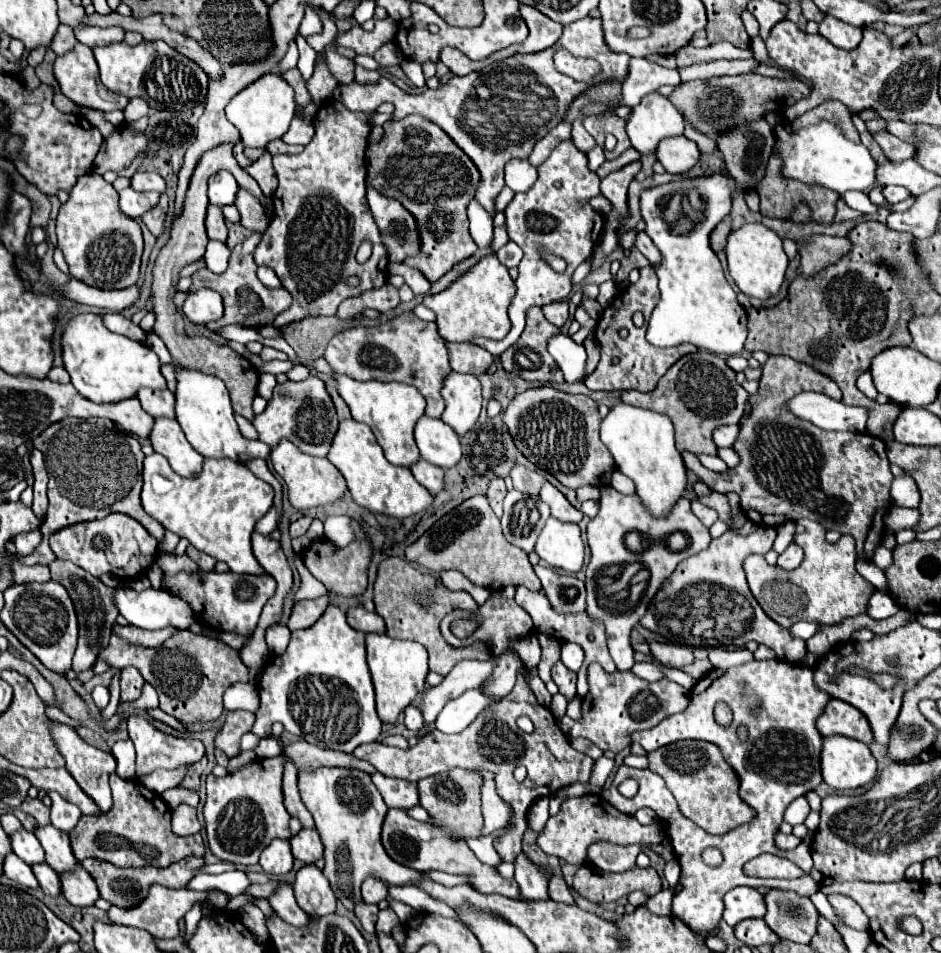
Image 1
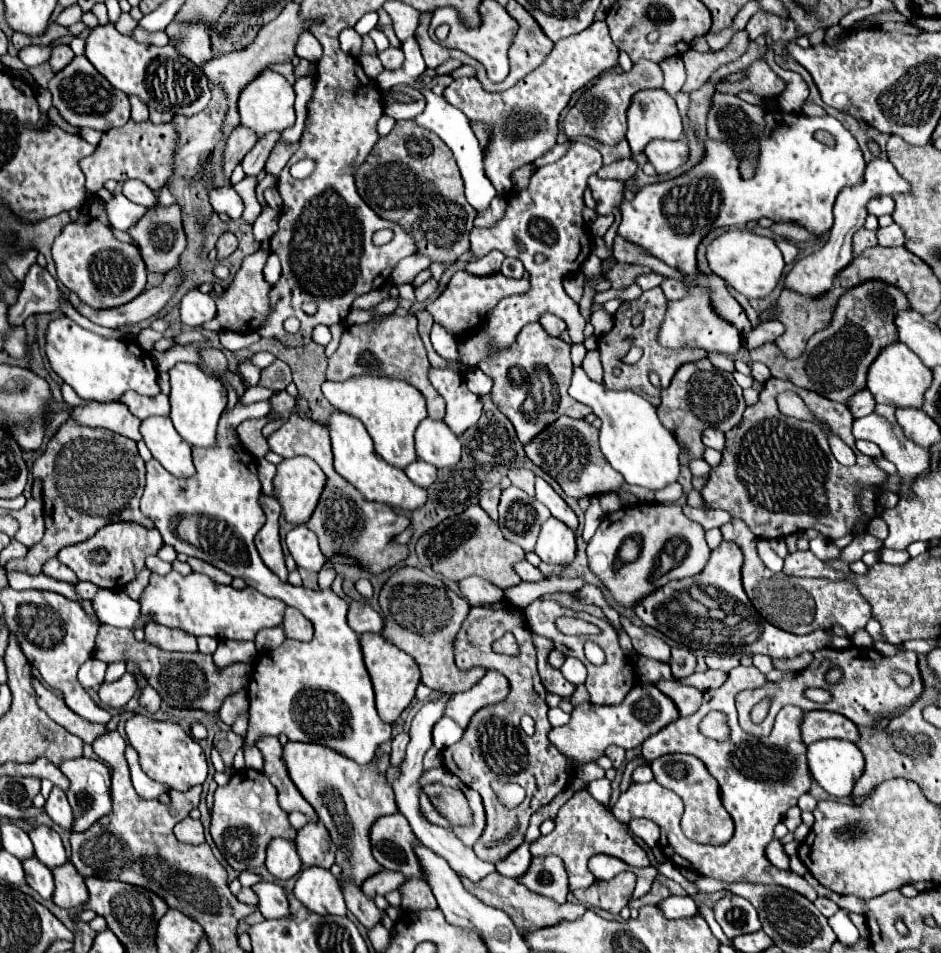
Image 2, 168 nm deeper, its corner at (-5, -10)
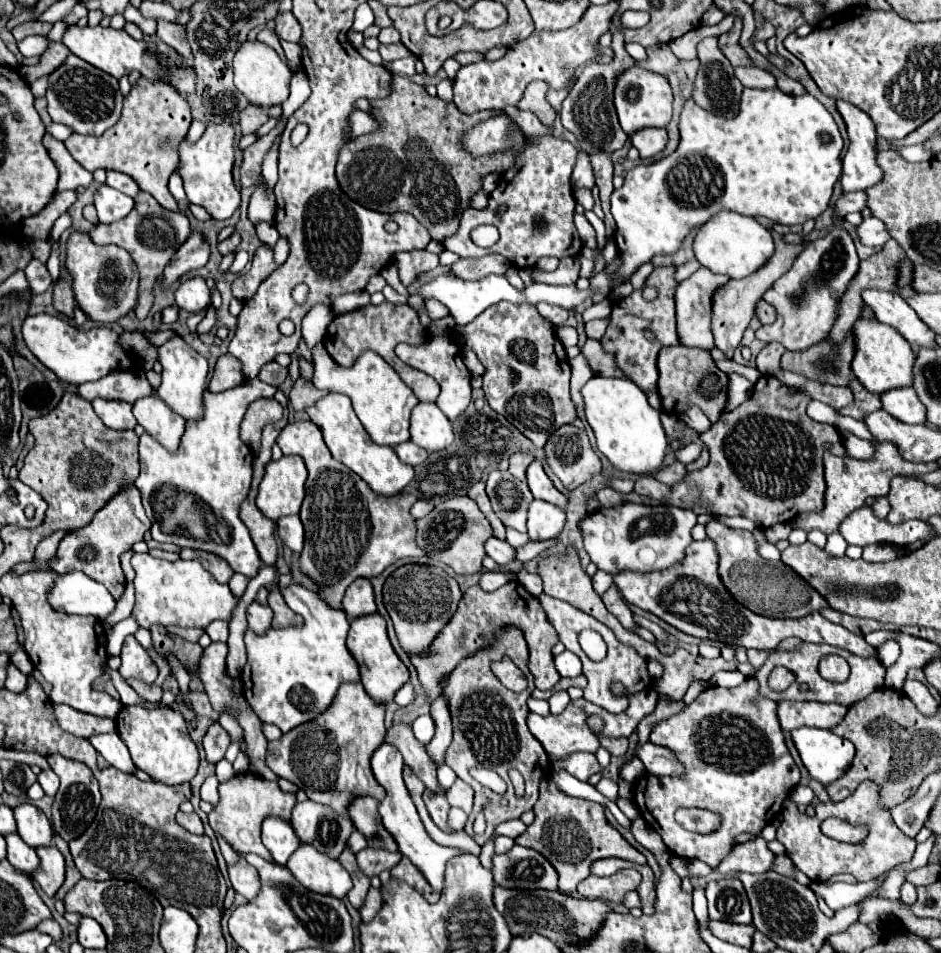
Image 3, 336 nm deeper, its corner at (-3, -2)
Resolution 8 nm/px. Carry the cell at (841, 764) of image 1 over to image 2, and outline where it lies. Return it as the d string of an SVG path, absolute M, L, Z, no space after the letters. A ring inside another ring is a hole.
M816 741L806 747L806 759L814 781L834 797L848 797L864 771L864 757L852 741Z

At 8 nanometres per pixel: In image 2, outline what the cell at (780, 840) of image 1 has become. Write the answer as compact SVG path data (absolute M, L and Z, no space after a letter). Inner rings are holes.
M774 839L772 843L768 843L768 847L766 847L766 857L768 857L768 861L776 867L776 869L782 869L782 871L786 871L788 869L788 863L790 863L790 859L788 859L788 855L782 851L782 845L780 845L780 841L778 839Z

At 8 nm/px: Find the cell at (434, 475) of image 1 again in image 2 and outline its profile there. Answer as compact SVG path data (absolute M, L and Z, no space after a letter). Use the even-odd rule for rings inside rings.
M414 461L414 463L410 463L406 469L404 469L404 473L410 477L410 481L412 483L416 483L416 485L420 485L420 487L430 487L434 481L436 481L436 467L434 465L430 465L430 463L426 463L426 461Z

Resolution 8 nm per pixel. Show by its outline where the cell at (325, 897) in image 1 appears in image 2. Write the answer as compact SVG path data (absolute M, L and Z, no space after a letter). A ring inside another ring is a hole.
M306 867L300 871L294 895L310 911L320 915L346 915L346 903L338 879L324 867Z

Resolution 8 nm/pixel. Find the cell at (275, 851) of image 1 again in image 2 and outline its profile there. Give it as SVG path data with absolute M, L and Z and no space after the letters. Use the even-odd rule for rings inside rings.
M278 837L272 839L268 843L266 867L280 881L286 881L286 879L298 875L302 869L302 861L296 853L296 845L288 839L278 839Z

